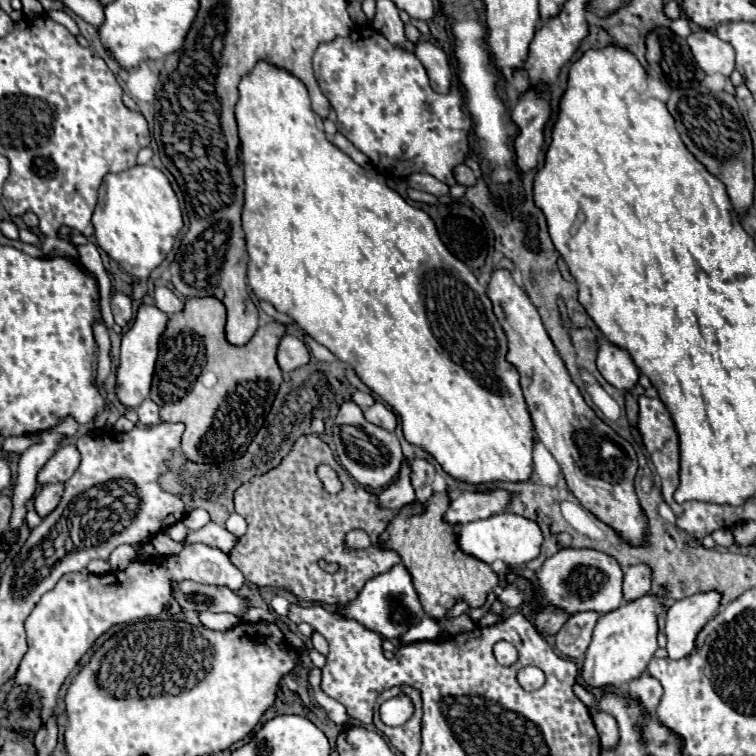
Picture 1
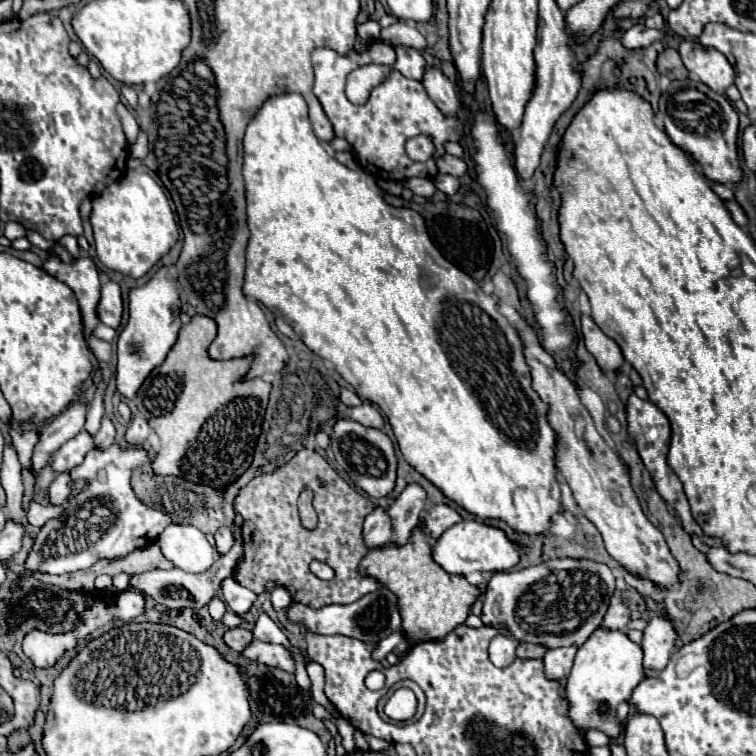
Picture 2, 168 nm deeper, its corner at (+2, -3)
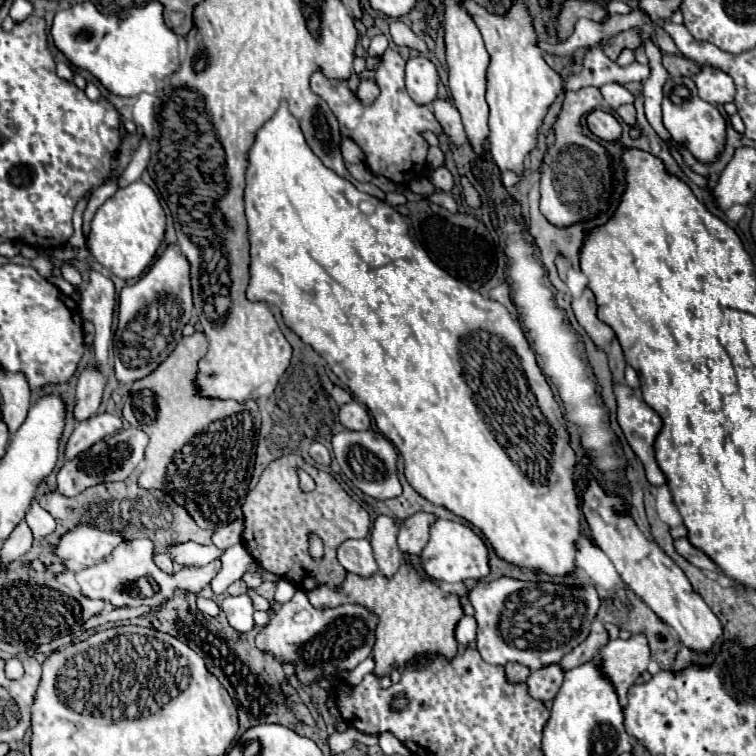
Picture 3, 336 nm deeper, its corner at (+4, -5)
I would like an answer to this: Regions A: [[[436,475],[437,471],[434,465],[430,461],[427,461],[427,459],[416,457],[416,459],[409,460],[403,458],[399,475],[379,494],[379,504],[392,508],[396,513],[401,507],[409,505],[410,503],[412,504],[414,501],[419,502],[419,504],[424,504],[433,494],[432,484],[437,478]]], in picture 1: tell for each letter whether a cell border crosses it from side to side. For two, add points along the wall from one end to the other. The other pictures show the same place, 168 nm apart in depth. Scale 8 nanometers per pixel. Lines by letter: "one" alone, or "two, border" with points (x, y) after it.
A: two, border (411, 460), (411, 483), (414, 487), (416, 500)

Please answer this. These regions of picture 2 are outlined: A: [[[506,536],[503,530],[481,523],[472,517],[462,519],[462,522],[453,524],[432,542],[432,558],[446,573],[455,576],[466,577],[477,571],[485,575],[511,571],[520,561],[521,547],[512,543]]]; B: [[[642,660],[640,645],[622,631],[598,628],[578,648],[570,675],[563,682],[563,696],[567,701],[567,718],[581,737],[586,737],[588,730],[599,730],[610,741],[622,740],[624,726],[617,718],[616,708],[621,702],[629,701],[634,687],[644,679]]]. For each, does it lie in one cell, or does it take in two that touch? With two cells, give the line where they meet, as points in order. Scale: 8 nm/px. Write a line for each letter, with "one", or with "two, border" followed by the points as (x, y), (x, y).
A: one
B: one

